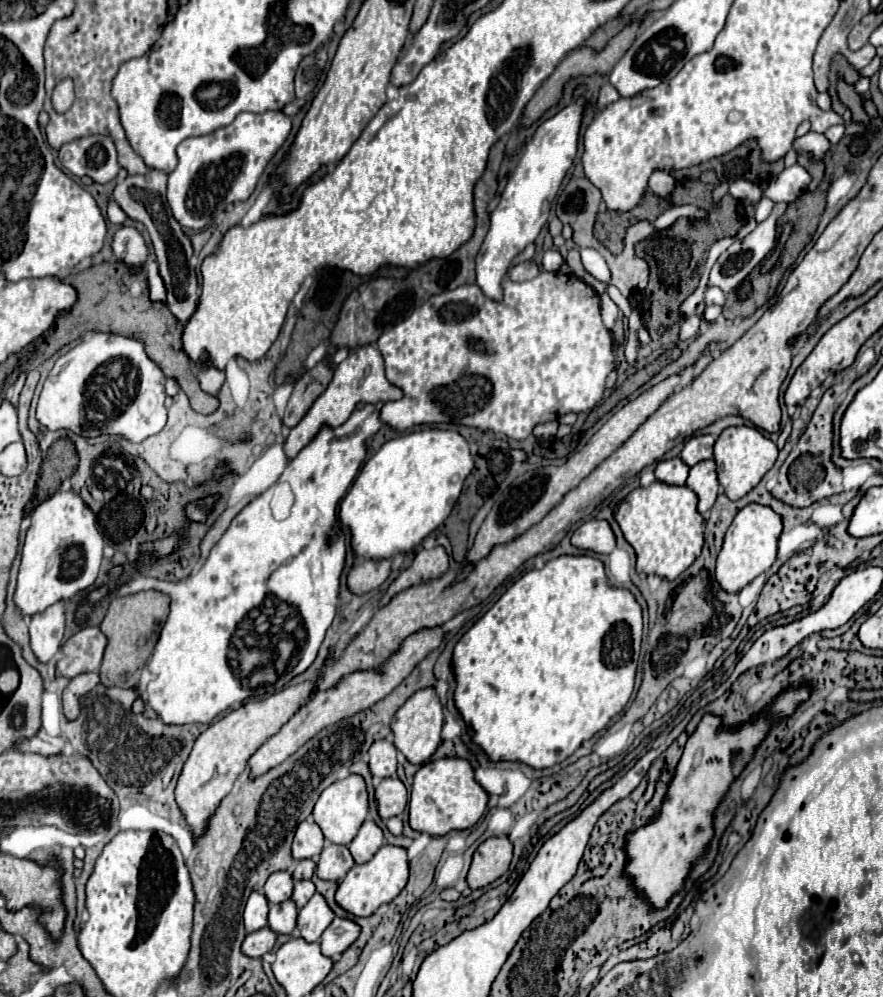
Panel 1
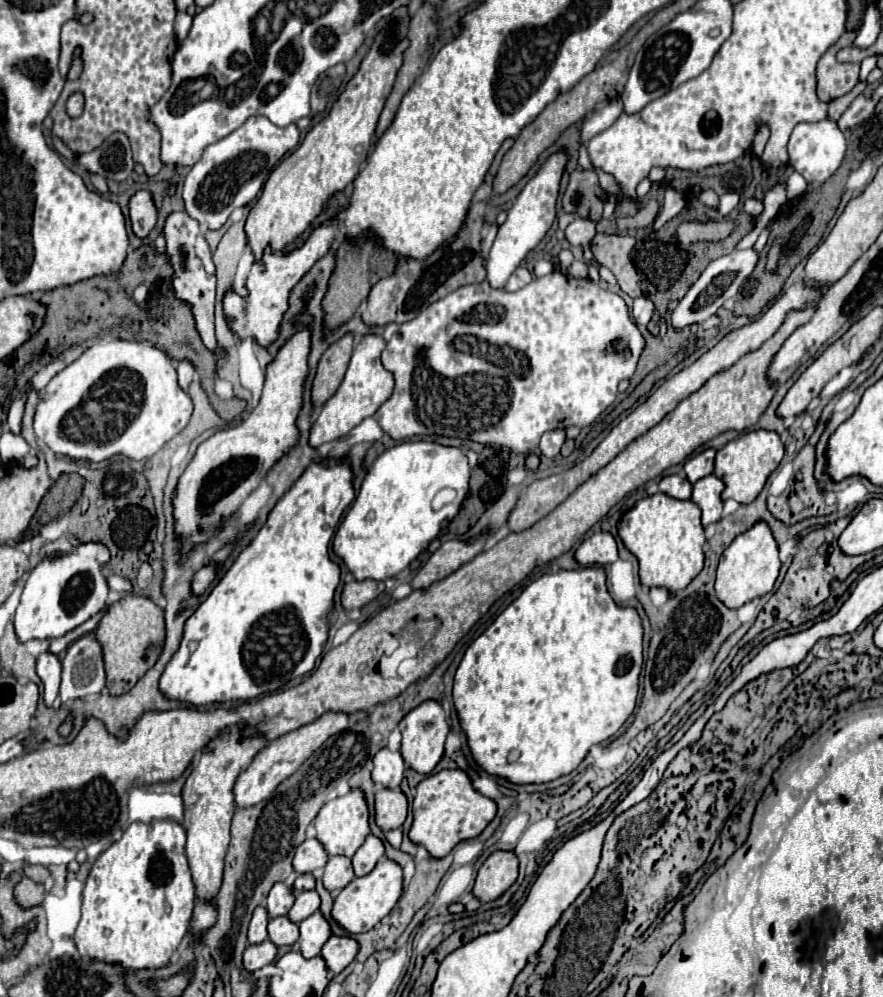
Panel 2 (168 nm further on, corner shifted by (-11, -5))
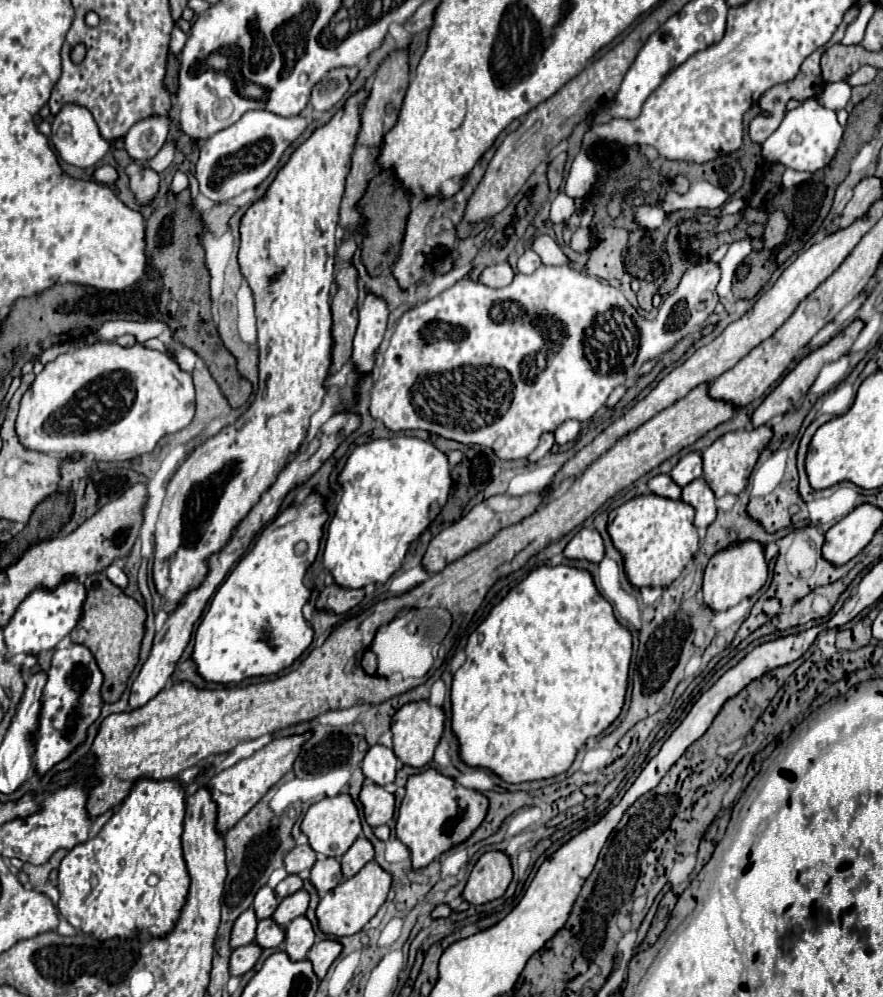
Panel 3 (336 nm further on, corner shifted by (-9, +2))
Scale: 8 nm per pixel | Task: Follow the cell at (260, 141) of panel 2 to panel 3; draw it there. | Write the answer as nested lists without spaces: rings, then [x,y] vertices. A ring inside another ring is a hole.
[[[247,111],[237,123],[211,135],[203,143],[195,165],[199,193],[219,205],[247,189],[255,189],[277,167],[283,151],[305,131],[305,127],[307,121],[299,115],[279,117],[271,111]]]

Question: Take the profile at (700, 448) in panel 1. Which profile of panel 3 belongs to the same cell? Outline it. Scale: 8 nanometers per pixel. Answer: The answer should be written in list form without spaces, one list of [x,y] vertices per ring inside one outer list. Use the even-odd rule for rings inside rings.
[[[695,451],[679,459],[679,463],[671,471],[671,477],[679,487],[685,487],[693,479],[701,477],[701,473],[703,473],[703,459],[701,459],[701,453]]]

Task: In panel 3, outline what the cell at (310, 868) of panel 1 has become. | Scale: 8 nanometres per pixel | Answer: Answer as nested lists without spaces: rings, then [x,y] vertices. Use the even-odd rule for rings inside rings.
[[[289,875],[287,879],[283,879],[277,887],[275,887],[275,893],[279,897],[287,897],[287,895],[293,895],[295,891],[299,891],[303,887],[303,879],[299,875]]]

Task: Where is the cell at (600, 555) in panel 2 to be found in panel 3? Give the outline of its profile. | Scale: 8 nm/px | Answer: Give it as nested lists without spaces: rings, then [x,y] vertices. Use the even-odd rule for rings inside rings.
[[[581,529],[565,547],[565,557],[601,563],[605,557],[605,545],[597,529]]]

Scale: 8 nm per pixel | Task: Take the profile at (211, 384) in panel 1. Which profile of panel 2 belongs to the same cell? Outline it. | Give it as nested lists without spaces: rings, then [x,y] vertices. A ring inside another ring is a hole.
[[[173,212],[165,220],[163,228],[165,240],[167,240],[167,254],[171,256],[171,264],[175,270],[173,288],[179,300],[185,300],[191,304],[195,320],[197,320],[197,332],[201,334],[203,344],[209,350],[215,350],[215,330],[213,330],[213,306],[215,306],[215,266],[211,260],[211,250],[199,230],[199,222],[189,218],[189,214]]]

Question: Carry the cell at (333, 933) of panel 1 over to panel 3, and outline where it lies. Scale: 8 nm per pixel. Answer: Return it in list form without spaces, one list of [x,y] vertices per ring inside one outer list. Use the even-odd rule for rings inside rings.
[[[323,939],[311,947],[311,951],[307,953],[307,959],[313,963],[313,971],[317,973],[319,979],[325,977],[327,969],[341,955],[341,951],[343,951],[343,945],[335,939]]]

